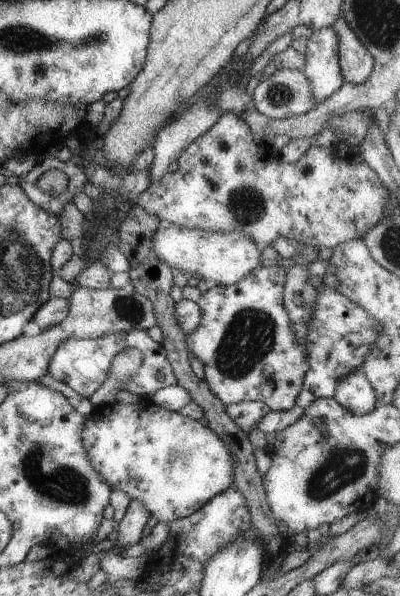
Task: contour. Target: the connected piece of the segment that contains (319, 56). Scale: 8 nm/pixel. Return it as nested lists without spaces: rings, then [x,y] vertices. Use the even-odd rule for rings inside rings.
[[[333,26],[315,29],[308,38],[305,50],[305,64],[301,69],[311,83],[315,100],[323,102],[345,83],[339,64],[338,36]]]

